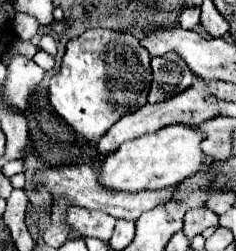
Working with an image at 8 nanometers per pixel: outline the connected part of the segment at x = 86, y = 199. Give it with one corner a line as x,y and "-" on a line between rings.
76,165
76,167
60,167
60,169
48,169
46,173
38,173
34,177
34,183
44,185
50,189
52,197
56,199
54,207
54,223
62,223
64,219
64,207
68,203
78,203
78,205
91,205
91,209
101,210
113,216
117,220
136,221
144,211
150,211
162,203
166,203
173,197
173,193
178,185
172,185
160,191
140,191
140,193
130,193
130,191
118,191
118,189
108,189
98,181
96,171
90,165

